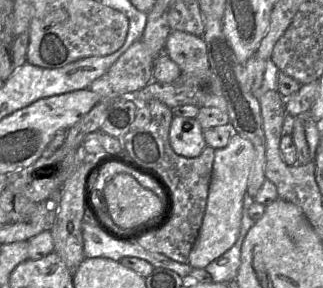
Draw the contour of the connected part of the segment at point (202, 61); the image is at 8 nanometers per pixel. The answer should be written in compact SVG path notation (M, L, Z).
M171 30L165 53L177 63L184 74L202 74L210 69L207 46L200 36Z

